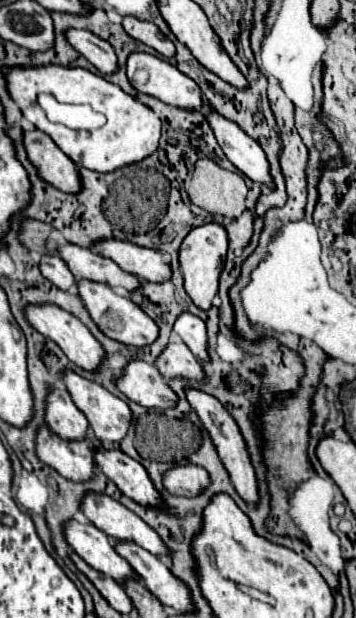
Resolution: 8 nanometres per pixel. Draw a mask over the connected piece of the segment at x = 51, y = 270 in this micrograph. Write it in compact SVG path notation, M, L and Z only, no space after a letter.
M57 254L41 256L39 270L49 282L53 282L61 290L69 290L71 286L75 286L75 276L69 272L69 268L65 268L65 262Z

